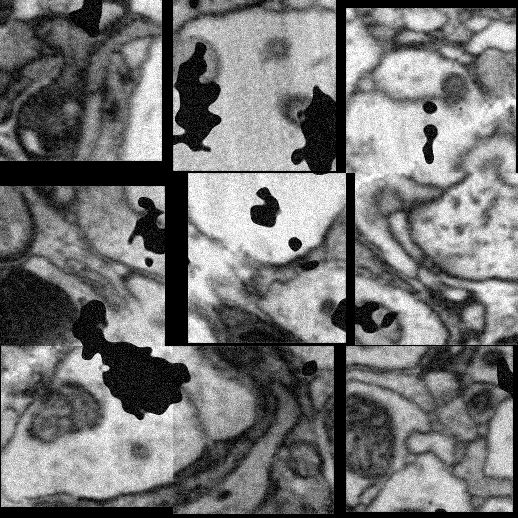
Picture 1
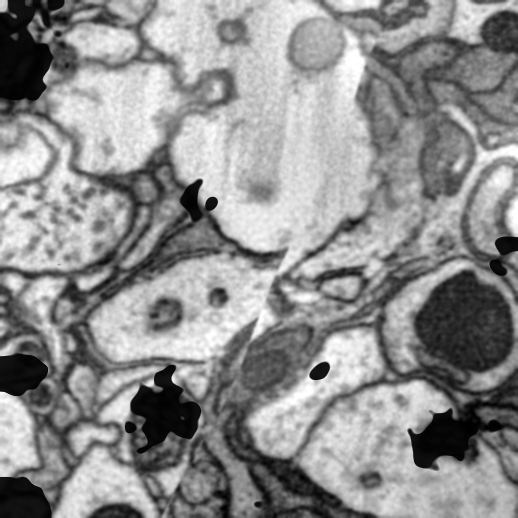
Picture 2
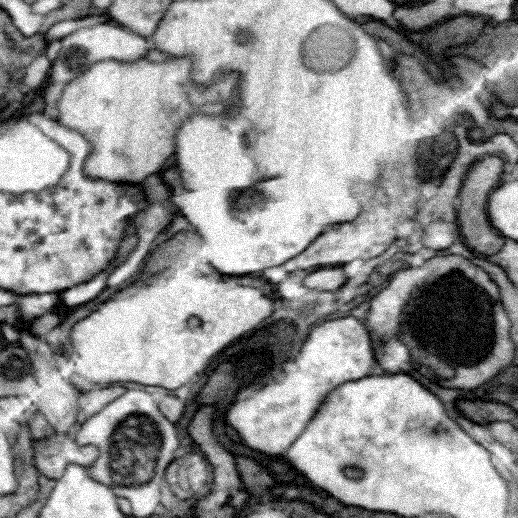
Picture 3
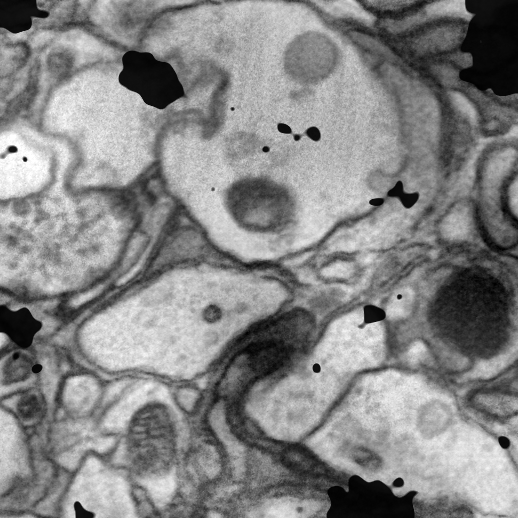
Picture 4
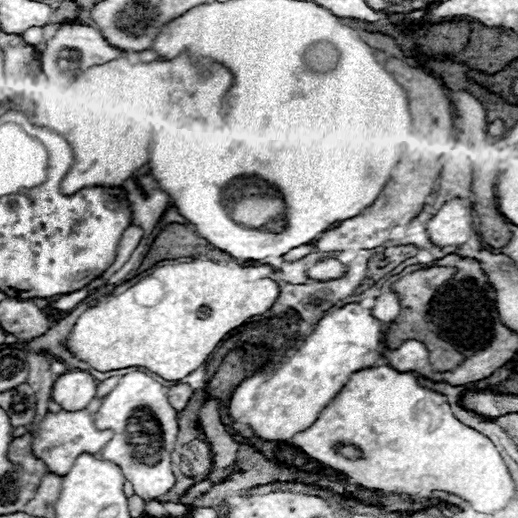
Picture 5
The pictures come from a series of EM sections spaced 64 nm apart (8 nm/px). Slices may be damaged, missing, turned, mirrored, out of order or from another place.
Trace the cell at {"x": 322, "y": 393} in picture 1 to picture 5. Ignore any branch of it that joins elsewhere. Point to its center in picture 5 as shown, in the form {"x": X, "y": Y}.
{"x": 178, "y": 396}

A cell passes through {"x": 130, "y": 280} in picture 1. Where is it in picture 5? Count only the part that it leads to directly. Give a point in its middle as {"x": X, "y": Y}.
{"x": 329, "y": 269}

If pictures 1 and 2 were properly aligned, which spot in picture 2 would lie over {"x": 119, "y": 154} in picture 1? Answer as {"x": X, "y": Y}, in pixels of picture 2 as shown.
{"x": 374, "y": 177}

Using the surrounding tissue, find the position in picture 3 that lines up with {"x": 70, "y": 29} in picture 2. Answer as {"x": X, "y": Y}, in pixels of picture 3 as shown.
{"x": 81, "y": 34}

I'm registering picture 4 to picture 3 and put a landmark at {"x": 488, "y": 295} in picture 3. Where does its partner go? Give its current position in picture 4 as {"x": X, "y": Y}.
{"x": 506, "y": 286}

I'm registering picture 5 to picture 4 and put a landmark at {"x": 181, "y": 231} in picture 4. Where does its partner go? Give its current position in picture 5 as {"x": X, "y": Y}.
{"x": 173, "y": 230}

